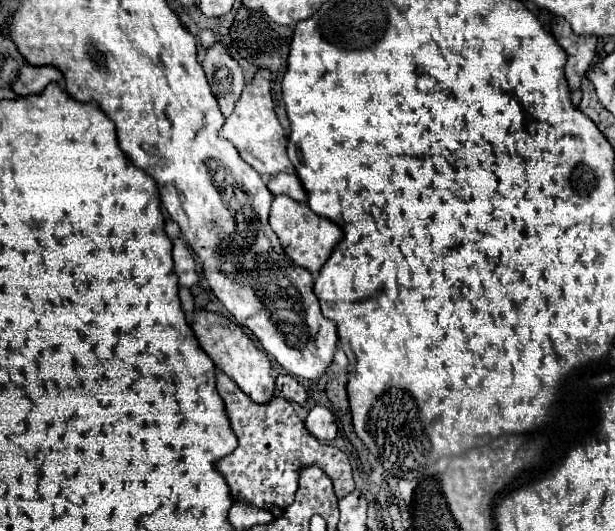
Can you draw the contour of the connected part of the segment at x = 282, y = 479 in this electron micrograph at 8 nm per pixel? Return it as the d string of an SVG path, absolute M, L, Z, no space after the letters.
M216 371L216 389L224 401L230 427L238 437L238 447L234 449L234 453L230 453L218 463L218 471L228 481L230 495L234 501L244 501L264 511L272 505L284 509L294 501L300 471L308 463L324 469L324 473L334 483L334 493L338 499L354 491L354 477L348 457L338 447L314 439L306 431L302 419L292 409L290 401L276 395L264 405L254 403L222 371Z

